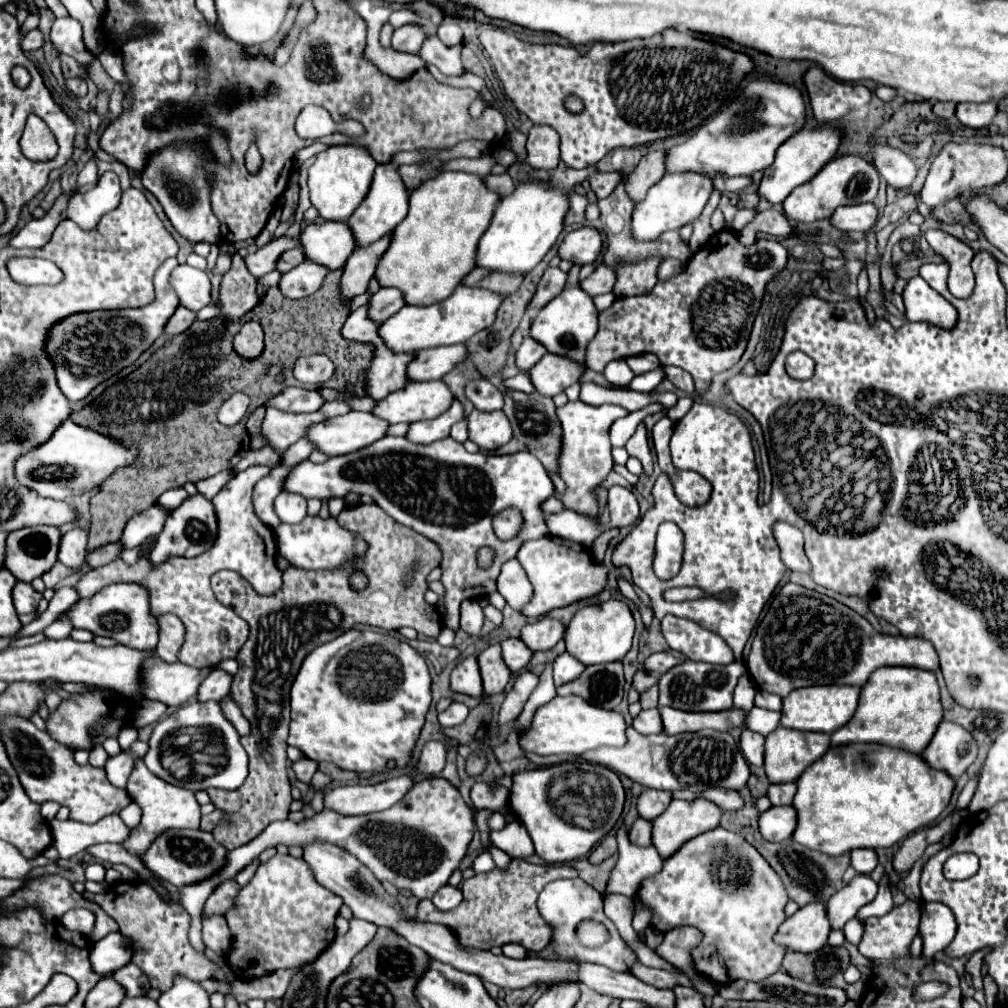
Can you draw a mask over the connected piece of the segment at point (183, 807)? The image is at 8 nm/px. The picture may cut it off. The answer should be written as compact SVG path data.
M138 761L130 781L128 781L128 793L132 797L134 803L140 805L142 809L142 821L136 829L132 829L130 837L122 843L126 851L140 855L148 849L148 845L164 831L164 829L180 829L180 827L188 827L188 829L198 829L200 827L200 805L194 797L194 791L188 791L184 787L174 787L162 779L158 779L154 773L150 773L144 765L144 761Z

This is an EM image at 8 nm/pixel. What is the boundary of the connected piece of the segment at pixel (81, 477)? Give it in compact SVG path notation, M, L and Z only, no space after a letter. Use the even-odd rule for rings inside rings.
M68 419L60 425L60 429L56 429L52 433L52 437L46 443L20 455L16 459L14 471L16 471L16 479L20 481L20 485L40 493L42 497L64 501L68 497L86 493L92 487L100 487L100 483L114 469L132 463L136 453L138 453L136 445L126 447L124 443L112 441L112 439L108 439L92 429L80 427ZM50 465L58 465L58 467L50 467Z

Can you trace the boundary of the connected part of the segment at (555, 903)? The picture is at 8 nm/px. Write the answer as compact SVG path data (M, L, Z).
M580 877L548 883L540 892L537 907L542 918L554 929L551 942L558 955L602 963L614 971L630 971L638 961L634 949L620 937L618 929L604 915L602 895Z

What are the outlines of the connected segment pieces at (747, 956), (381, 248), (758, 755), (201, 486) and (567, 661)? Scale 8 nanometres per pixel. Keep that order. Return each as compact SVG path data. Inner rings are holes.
M716 827L686 841L680 851L664 861L658 875L642 881L638 893L642 903L652 909L652 925L660 931L694 925L704 933L692 957L698 971L708 975L710 981L722 985L736 979L762 981L780 969L786 951L772 941L772 935L786 919L786 889L766 859L740 835ZM730 861L736 863L734 873L738 877L720 879L716 871L728 867ZM738 861L744 861L744 865L738 865Z
M390 235L382 237L380 241L364 247L364 249L356 249L348 257L348 261L344 265L344 273L340 277L342 301L350 301L356 295L362 295L366 291L368 281L374 277L378 259L388 249L388 243L390 243Z
M744 729L740 735L740 751L750 765L762 767L762 763L764 763L764 737L760 733Z
M226 469L226 471L220 471L220 473L208 477L208 479L200 479L200 481L196 481L194 485L196 485L196 489L198 489L206 499L212 499L212 497L232 479L232 475L234 475L232 469Z
M564 651L554 661L554 685L560 687L560 685L566 685L568 681L574 681L576 677L580 677L582 671L584 671L584 665L574 657L570 657L568 651Z

